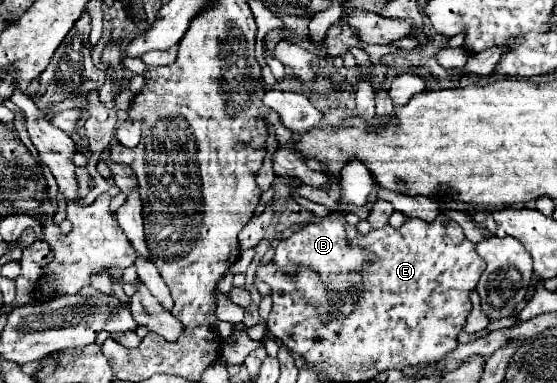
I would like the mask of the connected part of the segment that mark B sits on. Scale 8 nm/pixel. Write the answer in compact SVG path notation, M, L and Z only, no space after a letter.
M331 211L321 221L311 223L309 227L303 227L299 233L293 233L289 239L279 241L277 255L273 261L281 267L293 273L297 267L305 265L321 273L323 281L329 285L329 289L349 289L351 285L359 285L359 275L353 275L353 271L359 271L363 263L371 261L371 253L363 253L363 249L351 249L345 241L345 213L343 211Z

